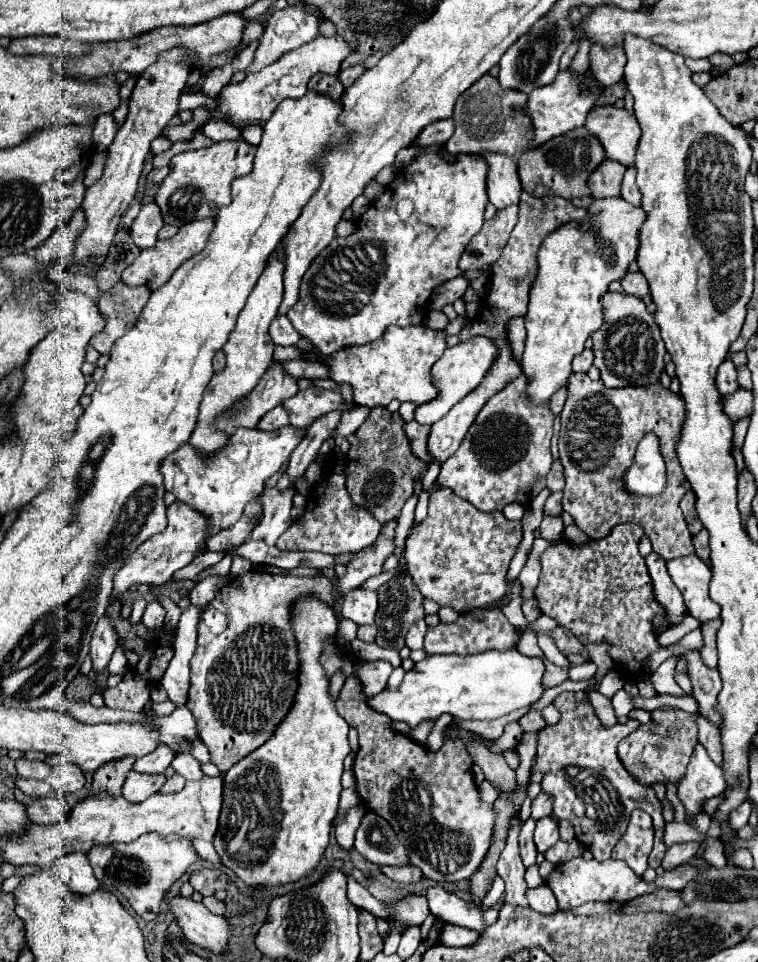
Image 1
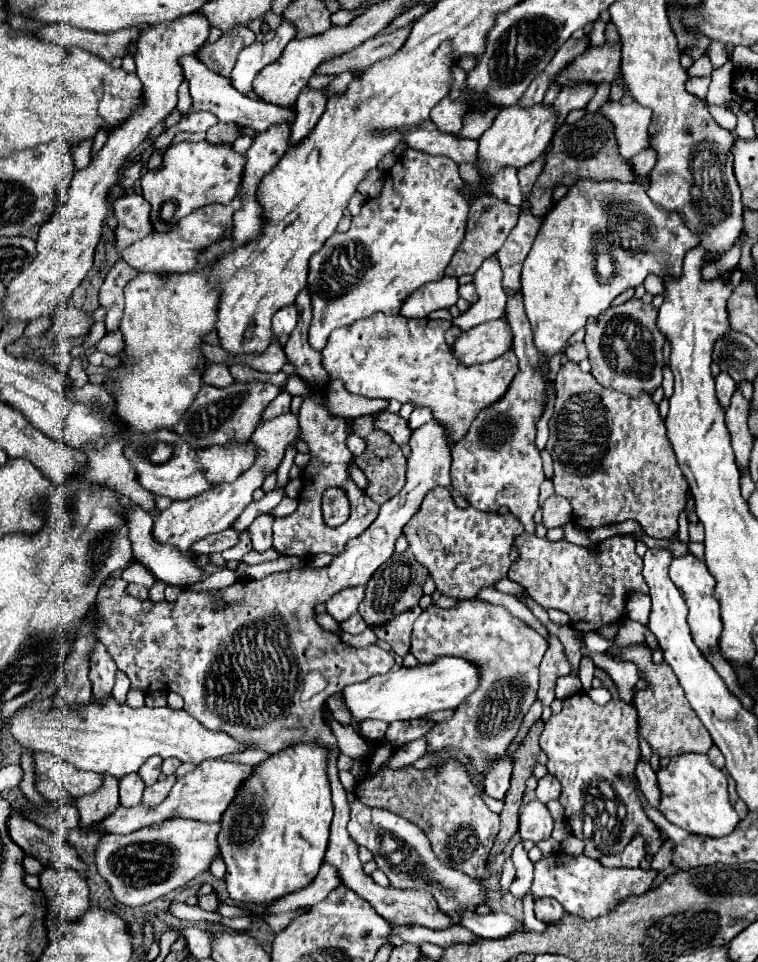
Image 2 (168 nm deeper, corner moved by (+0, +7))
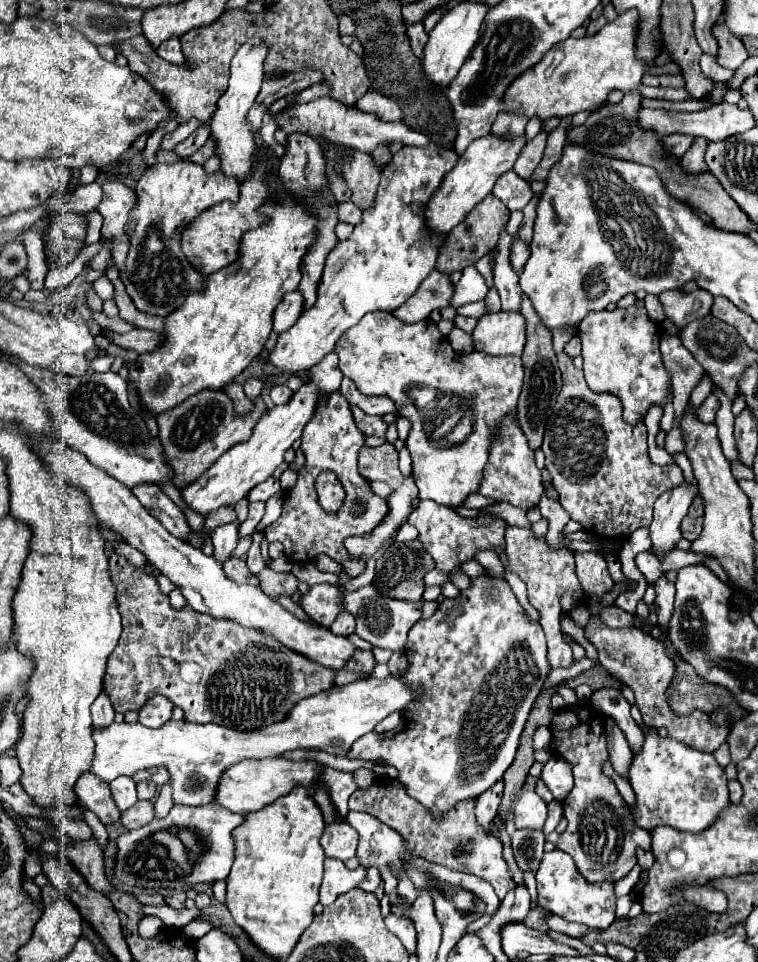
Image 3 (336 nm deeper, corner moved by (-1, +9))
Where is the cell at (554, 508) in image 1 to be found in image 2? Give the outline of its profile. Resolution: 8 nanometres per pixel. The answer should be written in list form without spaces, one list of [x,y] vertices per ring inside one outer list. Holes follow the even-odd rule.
[[[552,495],[544,501],[542,505],[542,513],[544,513],[544,527],[546,529],[552,529],[552,527],[562,527],[564,523],[568,523],[572,517],[572,509],[570,509],[570,503],[568,499],[561,495]]]

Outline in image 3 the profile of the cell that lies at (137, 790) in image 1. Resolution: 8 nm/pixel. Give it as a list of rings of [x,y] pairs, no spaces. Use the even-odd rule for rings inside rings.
[[[117,777],[109,783],[109,789],[113,793],[115,805],[119,807],[119,811],[127,811],[135,801],[137,801],[137,791],[135,791],[135,783],[131,777]]]

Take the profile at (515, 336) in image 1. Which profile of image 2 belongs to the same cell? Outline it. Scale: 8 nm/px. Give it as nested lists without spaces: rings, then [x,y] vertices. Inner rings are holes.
[[[404,315],[360,319],[330,335],[328,345],[322,349],[322,365],[332,379],[342,379],[350,393],[432,407],[434,419],[448,427],[450,441],[456,443],[466,435],[476,413],[504,395],[518,373],[518,357],[510,349],[492,363],[476,367],[460,365],[444,339],[450,323],[452,321],[434,321],[428,317],[408,319]]]

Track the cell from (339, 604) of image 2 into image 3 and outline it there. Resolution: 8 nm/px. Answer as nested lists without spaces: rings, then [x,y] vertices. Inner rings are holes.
[[[311,585],[305,595],[301,595],[299,605],[317,625],[329,627],[341,609],[341,593],[333,585]]]

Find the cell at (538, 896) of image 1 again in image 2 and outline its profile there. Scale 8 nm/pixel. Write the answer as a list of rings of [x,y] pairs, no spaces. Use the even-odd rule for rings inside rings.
[[[542,897],[542,899],[536,899],[534,903],[534,913],[540,921],[544,923],[554,923],[558,921],[562,915],[564,915],[564,907],[560,907],[560,903],[556,903],[556,899],[548,899],[548,897]]]

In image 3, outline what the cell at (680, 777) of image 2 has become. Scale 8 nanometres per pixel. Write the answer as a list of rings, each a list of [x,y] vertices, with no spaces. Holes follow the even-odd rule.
[[[649,729],[643,731],[645,741],[641,745],[641,749],[637,753],[633,753],[631,765],[629,765],[629,783],[635,791],[635,805],[629,805],[631,815],[635,819],[635,823],[641,829],[651,831],[657,825],[667,825],[679,831],[691,831],[691,833],[699,833],[701,829],[707,829],[709,823],[713,823],[717,819],[717,813],[721,809],[725,809],[725,805],[729,805],[729,791],[727,791],[727,777],[723,773],[723,767],[715,761],[715,757],[711,753],[703,753],[703,751],[695,751],[691,747],[687,747],[681,741],[675,741],[673,737],[661,737],[657,733],[657,729]]]

